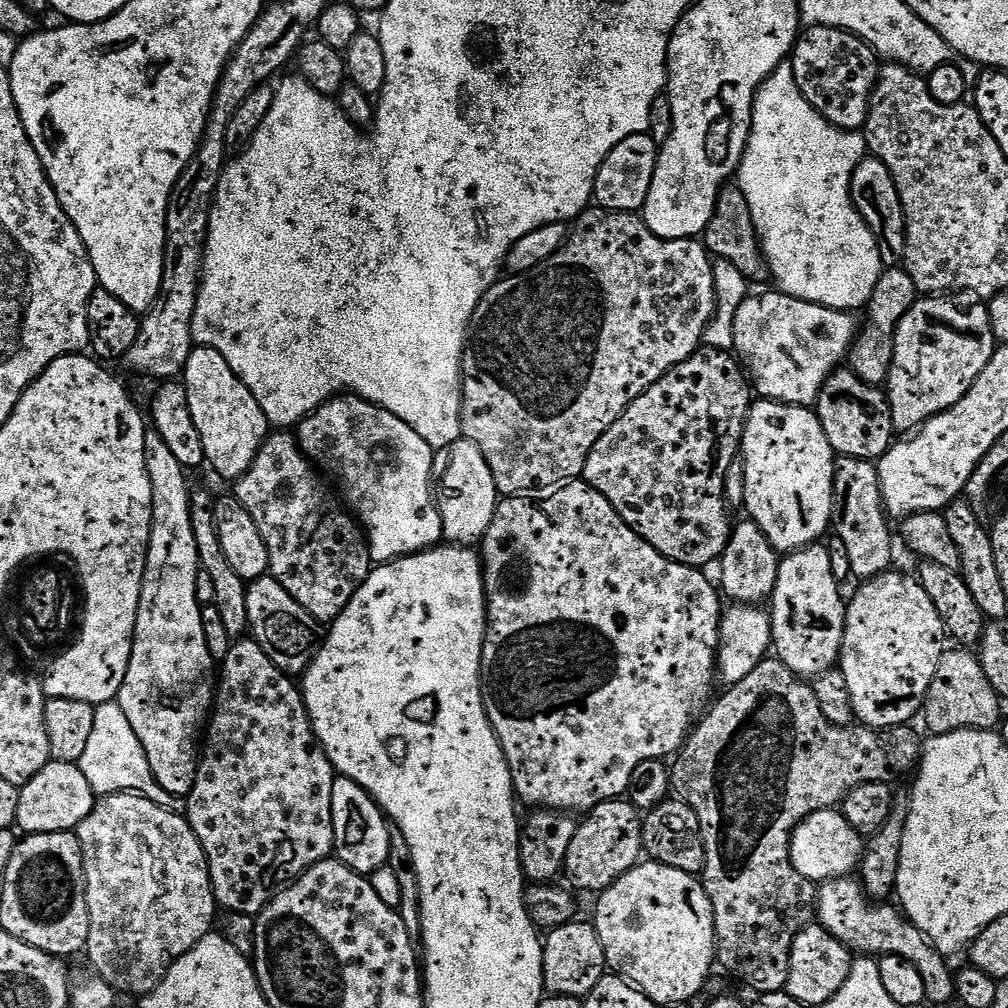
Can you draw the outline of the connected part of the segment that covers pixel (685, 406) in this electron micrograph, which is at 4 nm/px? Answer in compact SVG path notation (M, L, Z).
M704 346L690 358L686 358L686 362L674 366L665 376L658 378L658 382L654 382L641 396L634 398L634 402L628 404L626 411L607 430L600 434L598 442L594 442L594 446L586 458L582 473L584 483L589 484L594 490L602 493L610 502L610 506L614 506L614 510L618 515L647 544L654 546L654 550L661 552L666 559L673 560L679 564L688 564L692 568L703 569L705 567L704 564L715 565L720 557L724 555L728 545L728 537L730 535L728 511L730 511L730 508L726 503L726 481L728 471L737 463L738 453L741 451L744 438L744 423L748 420L748 409L754 403L754 392L750 387L750 380L746 375L745 369L731 355L729 356L724 352L719 352L716 348Z

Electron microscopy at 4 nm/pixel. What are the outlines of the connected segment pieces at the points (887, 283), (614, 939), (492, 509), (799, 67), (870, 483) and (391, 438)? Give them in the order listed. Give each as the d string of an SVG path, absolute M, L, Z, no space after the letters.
M889 267L881 274L878 286L874 286L874 294L866 305L868 321L865 324L863 321L847 353L847 356L849 355L847 367L854 375L873 386L883 385L887 381L888 371L892 365L892 339L896 337L896 326L901 318L912 309L917 299L918 293L914 282L903 267Z
M655 862L637 863L635 868L620 880L615 880L608 888L599 893L596 904L596 920L594 919L594 927L598 938L602 942L602 950L607 967L611 969L617 976L624 977L630 984L635 984L640 991L645 992L657 1006L664 1004L684 1004L687 1000L692 1000L704 988L704 979L708 976L712 964L714 968L714 957L716 954L716 924L712 920L712 903L710 898L704 893L703 883L693 873L683 872L682 870L674 870L665 864L657 864Z
M466 439L456 440L446 450L444 473L440 476L440 508L444 527L443 539L448 542L479 541L496 513L498 489L490 466L482 458L478 446Z
M825 24L808 26L801 31L792 49L790 63L798 90L802 90L806 102L810 102L822 118L839 128L863 129L882 72L881 65L876 65L876 52L865 40L843 28L831 28Z
M841 456L836 461L836 483L834 485L834 515L832 517L831 527L836 528L836 536L840 539L840 544L844 547L844 556L848 559L848 568L856 576L862 576L860 578L871 578L873 576L883 576L885 572L889 571L893 567L892 564L892 536L894 540L894 532L888 529L888 523L890 523L889 517L884 511L884 499L880 493L880 473L877 465L870 460L859 460L858 458L850 458L849 456Z
M337 394L332 399L325 400L315 412L305 416L299 422L298 430L300 451L317 465L324 464L325 470L332 472L338 483L352 488L348 492L352 499L351 511L360 515L359 523L365 529L368 527L370 531L384 536L403 526L403 516L411 510L412 504L423 502L424 491L428 488L428 475L432 472L434 449L413 428L406 426L402 418L362 399L361 396Z

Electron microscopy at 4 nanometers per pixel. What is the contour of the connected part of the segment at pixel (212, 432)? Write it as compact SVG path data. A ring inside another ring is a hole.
M203 346L193 347L182 373L182 383L186 390L190 418L194 418L194 426L200 435L205 461L211 456L257 456L260 453L260 445L270 432L269 422L262 414L254 394L250 394L248 387L234 374L234 370L230 370L226 358L222 358L218 350Z

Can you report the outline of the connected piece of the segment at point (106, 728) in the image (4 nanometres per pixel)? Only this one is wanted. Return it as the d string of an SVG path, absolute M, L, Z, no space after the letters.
M109 702L95 705L94 726L90 730L90 742L86 742L86 750L82 750L82 758L78 766L90 782L93 793L97 797L114 796L118 792L130 792L144 796L161 808L175 809L177 797L172 796L154 778L150 770L150 762L142 750L142 742L138 742L138 734L126 722L126 714L122 714L119 703Z

